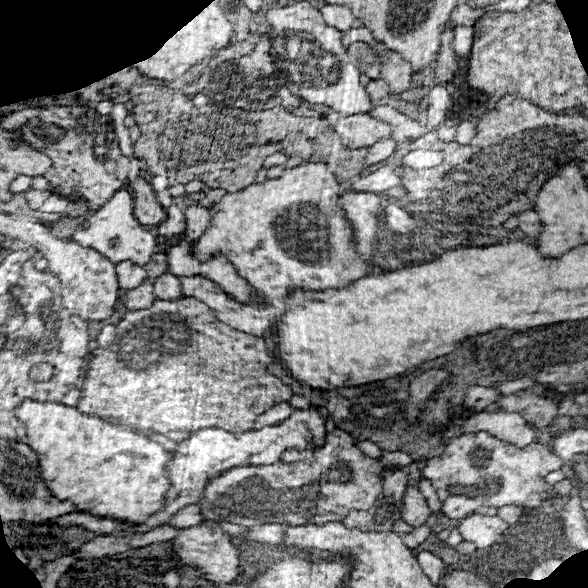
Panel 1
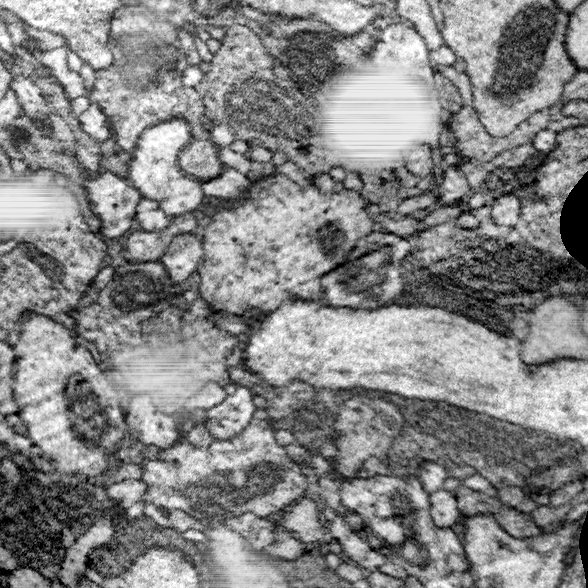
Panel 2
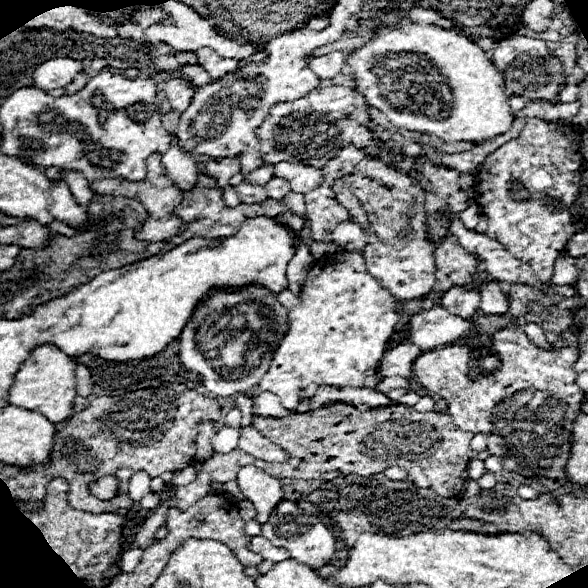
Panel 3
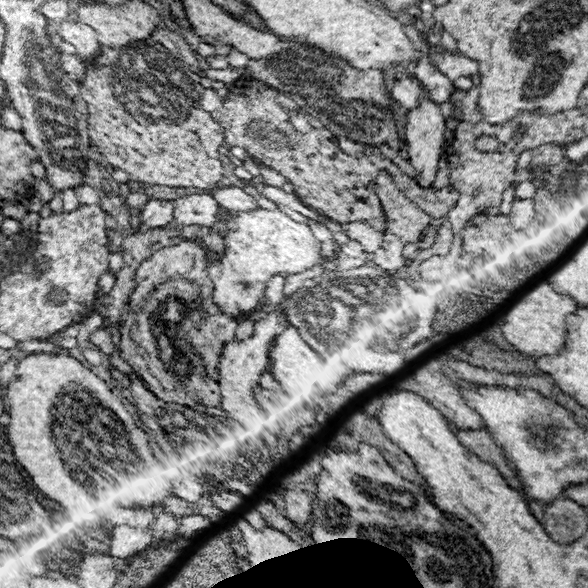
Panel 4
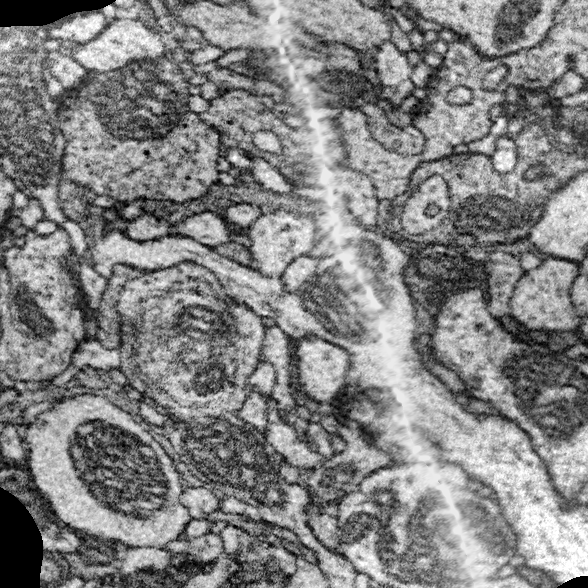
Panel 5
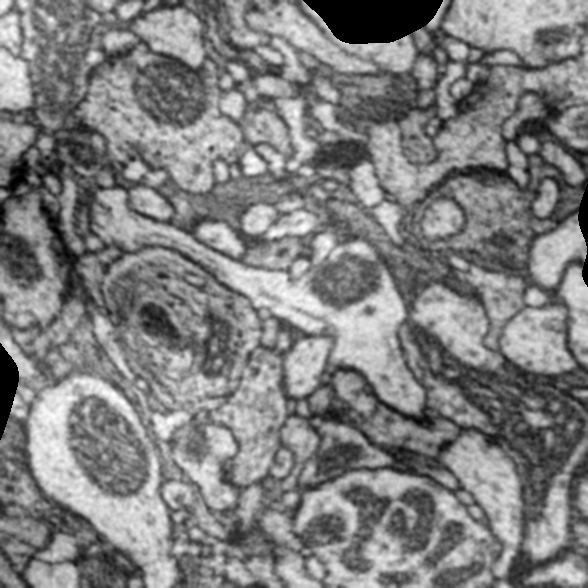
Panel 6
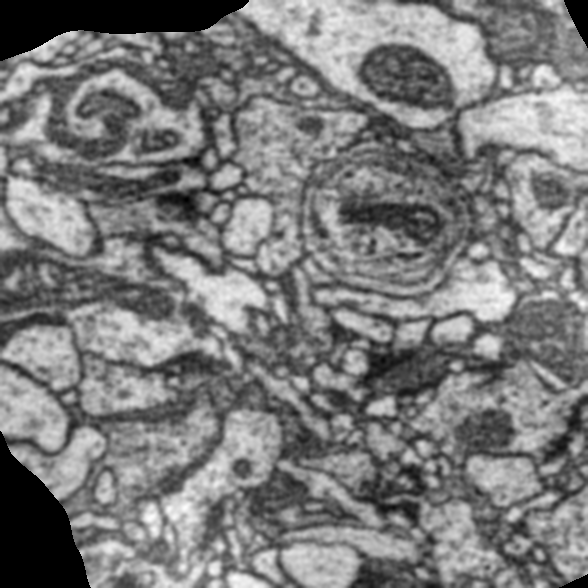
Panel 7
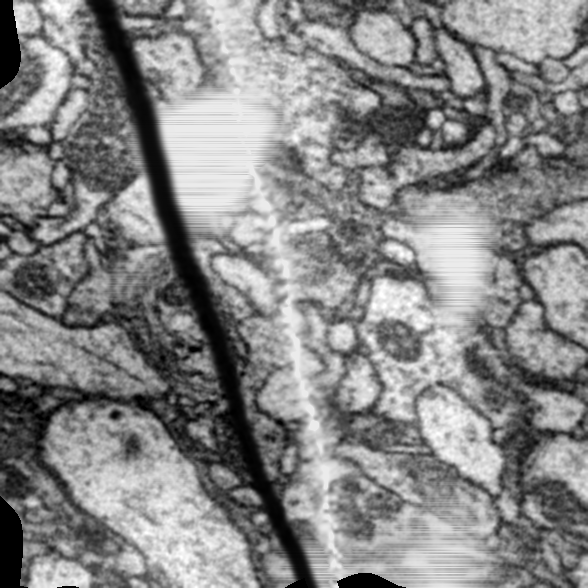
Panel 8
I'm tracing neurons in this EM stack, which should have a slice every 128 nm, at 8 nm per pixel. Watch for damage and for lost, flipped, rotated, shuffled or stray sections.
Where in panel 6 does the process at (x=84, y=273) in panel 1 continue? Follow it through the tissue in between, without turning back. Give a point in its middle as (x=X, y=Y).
(x=154, y=180)

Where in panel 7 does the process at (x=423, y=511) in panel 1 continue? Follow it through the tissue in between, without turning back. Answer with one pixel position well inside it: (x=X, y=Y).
(x=220, y=93)

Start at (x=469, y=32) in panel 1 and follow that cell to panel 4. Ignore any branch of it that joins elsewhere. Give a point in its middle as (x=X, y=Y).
(x=576, y=153)

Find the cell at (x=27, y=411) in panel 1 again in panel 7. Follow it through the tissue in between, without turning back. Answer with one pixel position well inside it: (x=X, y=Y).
(x=420, y=66)

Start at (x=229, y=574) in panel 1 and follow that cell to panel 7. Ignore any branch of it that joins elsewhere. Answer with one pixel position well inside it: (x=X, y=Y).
(x=306, y=85)

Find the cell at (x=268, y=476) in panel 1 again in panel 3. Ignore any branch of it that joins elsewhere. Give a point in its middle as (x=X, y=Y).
(x=221, y=120)

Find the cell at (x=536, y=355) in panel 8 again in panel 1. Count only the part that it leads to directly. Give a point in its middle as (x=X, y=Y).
(x=569, y=209)

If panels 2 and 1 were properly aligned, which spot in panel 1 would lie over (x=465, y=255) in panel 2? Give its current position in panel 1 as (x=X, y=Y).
(x=443, y=184)

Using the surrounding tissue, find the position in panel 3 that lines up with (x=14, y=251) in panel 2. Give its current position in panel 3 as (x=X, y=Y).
(x=565, y=198)

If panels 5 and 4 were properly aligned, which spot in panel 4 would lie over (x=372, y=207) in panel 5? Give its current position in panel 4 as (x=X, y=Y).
(x=388, y=260)

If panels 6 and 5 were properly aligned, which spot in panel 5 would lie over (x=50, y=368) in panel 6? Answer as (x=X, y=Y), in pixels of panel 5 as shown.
(x=50, y=406)

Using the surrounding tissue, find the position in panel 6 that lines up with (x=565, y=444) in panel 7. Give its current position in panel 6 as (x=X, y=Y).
(x=122, y=49)

